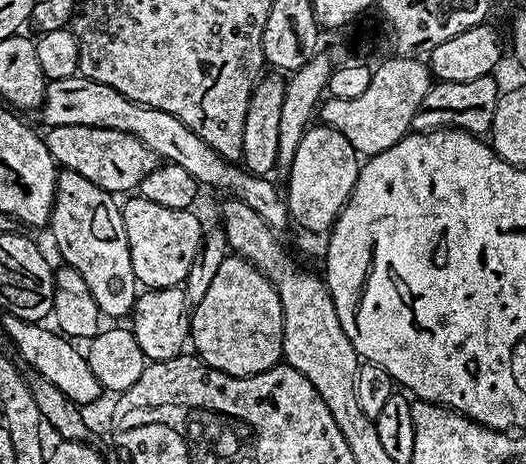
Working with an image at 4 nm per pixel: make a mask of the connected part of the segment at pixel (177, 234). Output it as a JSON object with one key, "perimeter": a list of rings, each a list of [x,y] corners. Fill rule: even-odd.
{"perimeter":[[[138,196],[128,197],[127,200],[127,203],[122,203],[121,209],[136,283],[149,290],[182,287],[189,276],[193,256],[197,256],[197,248],[203,243],[204,223],[199,223],[194,209],[165,208]]]}

